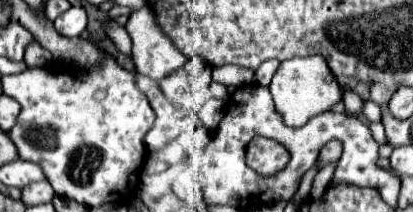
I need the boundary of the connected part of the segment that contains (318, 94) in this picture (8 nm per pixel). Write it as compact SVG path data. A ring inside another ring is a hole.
M317 54L305 56L305 58L289 58L289 60L281 62L279 70L275 72L275 76L269 84L269 90L273 96L275 110L283 116L283 122L291 128L299 128L309 118L331 110L331 106L341 102L341 96L343 96L325 58L317 56Z

